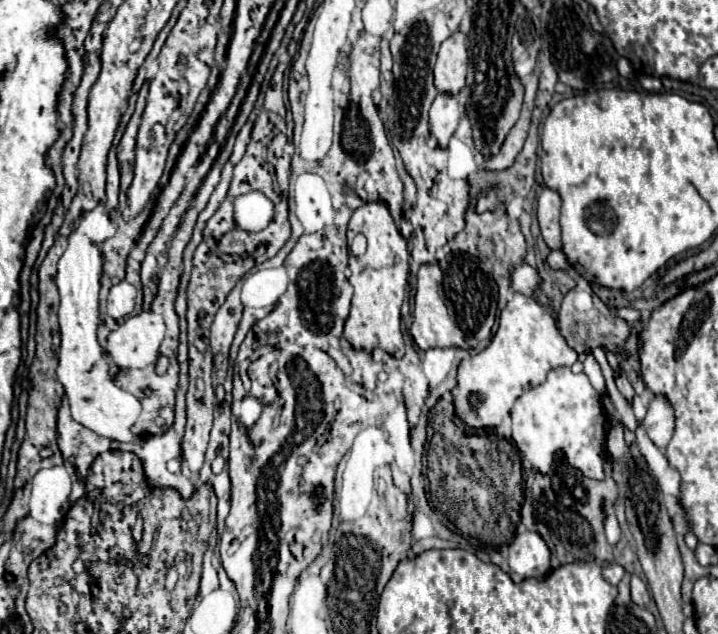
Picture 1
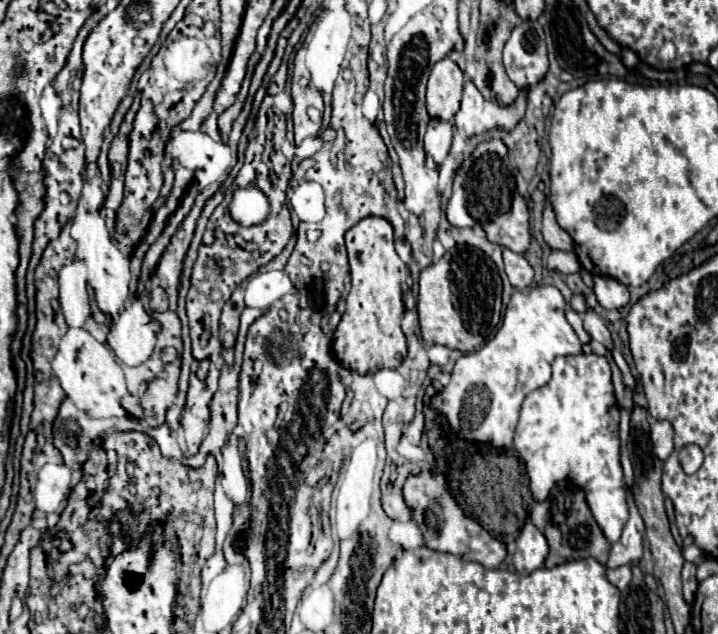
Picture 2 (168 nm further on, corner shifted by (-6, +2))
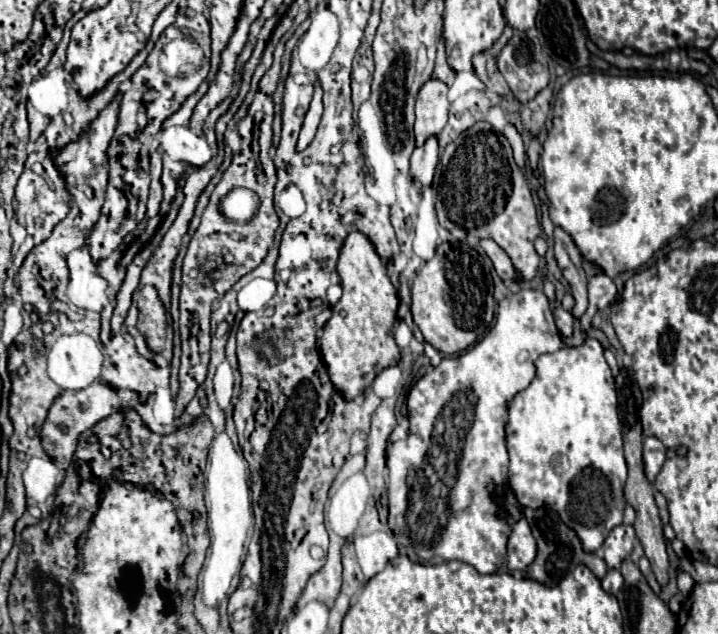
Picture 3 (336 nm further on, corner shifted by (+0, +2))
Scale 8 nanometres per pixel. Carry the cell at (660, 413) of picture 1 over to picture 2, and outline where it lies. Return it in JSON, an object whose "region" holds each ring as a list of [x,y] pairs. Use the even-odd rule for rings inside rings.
{"region":[[[659,420],[657,424],[651,426],[653,450],[661,460],[665,460],[673,452],[673,436],[675,436],[675,430],[667,420]]]}

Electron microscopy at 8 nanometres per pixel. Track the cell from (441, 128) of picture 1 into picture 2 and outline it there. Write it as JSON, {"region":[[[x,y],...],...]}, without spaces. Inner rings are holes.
{"region":[[[431,118],[425,134],[425,152],[435,160],[435,164],[441,164],[451,148],[453,138],[453,124],[451,122],[439,122],[439,118]]]}

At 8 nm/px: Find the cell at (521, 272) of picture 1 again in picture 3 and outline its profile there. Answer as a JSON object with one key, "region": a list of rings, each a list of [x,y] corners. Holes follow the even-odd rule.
{"region":[[[481,240],[479,246],[491,258],[491,262],[495,266],[495,272],[501,280],[511,280],[515,276],[515,268],[511,264],[511,258],[505,254],[505,250],[501,250],[493,240]]]}

